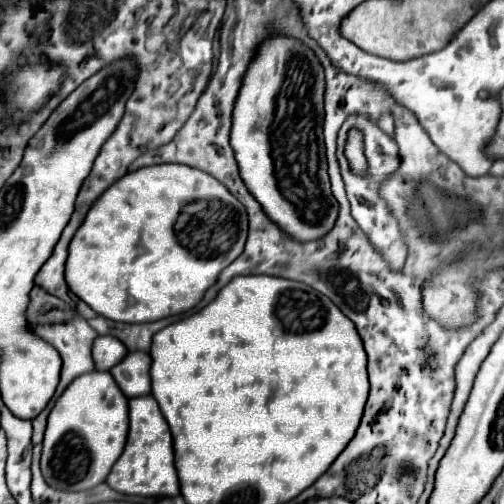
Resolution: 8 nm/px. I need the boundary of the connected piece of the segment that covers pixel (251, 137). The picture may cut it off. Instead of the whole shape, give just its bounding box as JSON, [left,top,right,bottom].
[231,36,337,242]

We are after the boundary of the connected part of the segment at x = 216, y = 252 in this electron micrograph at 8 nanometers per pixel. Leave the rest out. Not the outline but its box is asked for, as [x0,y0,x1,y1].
[65,164,247,324]

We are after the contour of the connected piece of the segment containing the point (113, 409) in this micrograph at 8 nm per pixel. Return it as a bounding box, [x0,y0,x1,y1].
[41,372,129,490]

